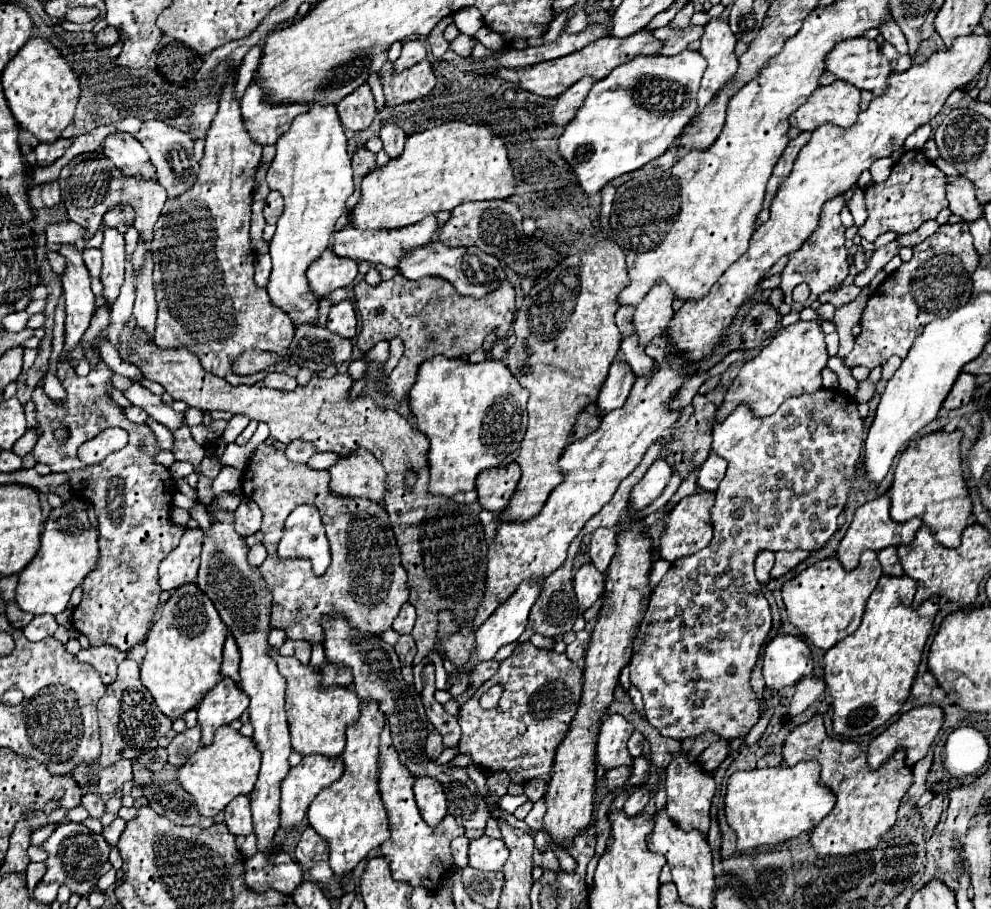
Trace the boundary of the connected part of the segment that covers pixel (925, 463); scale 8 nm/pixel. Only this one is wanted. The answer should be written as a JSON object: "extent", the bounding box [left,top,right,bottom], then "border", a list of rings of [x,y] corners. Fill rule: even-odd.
{"extent":[891,432,971,548],"border":[[[929,432],[921,436],[919,440],[911,440],[907,450],[903,450],[897,470],[895,470],[895,480],[891,486],[891,518],[895,522],[905,522],[911,518],[921,518],[923,524],[927,524],[935,536],[935,540],[947,548],[957,548],[961,544],[961,532],[967,526],[967,520],[971,516],[971,498],[967,484],[963,480],[963,470],[961,470],[961,438],[963,432]]]}

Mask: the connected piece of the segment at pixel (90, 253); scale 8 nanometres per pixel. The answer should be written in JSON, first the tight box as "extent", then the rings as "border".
{"extent":[83,248,101,278],"border":[[[85,248],[83,260],[85,260],[85,266],[87,266],[91,278],[99,278],[99,274],[101,274],[101,250]]]}

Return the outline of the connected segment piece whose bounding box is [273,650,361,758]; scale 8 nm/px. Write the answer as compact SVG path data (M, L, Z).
M277 650L273 654L277 660L281 676L287 680L287 716L291 730L291 748L303 756L323 754L329 758L341 756L345 748L345 730L351 722L359 718L361 700L351 688L345 686L321 686L319 670L313 666L303 666L297 658L283 658Z

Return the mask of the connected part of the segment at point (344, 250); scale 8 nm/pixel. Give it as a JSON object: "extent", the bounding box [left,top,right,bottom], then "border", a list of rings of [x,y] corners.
{"extent":[333,216,437,268],"border":[[[427,216],[423,218],[423,222],[417,222],[409,228],[397,228],[397,230],[367,230],[367,232],[361,232],[357,230],[355,226],[351,226],[351,220],[347,222],[345,228],[341,228],[337,234],[335,234],[335,240],[333,240],[333,252],[337,256],[343,256],[343,258],[351,258],[351,260],[367,260],[371,264],[385,264],[389,268],[395,268],[401,254],[403,252],[409,252],[417,246],[425,246],[427,242],[431,242],[433,234],[437,230],[437,220],[435,216]]]}

